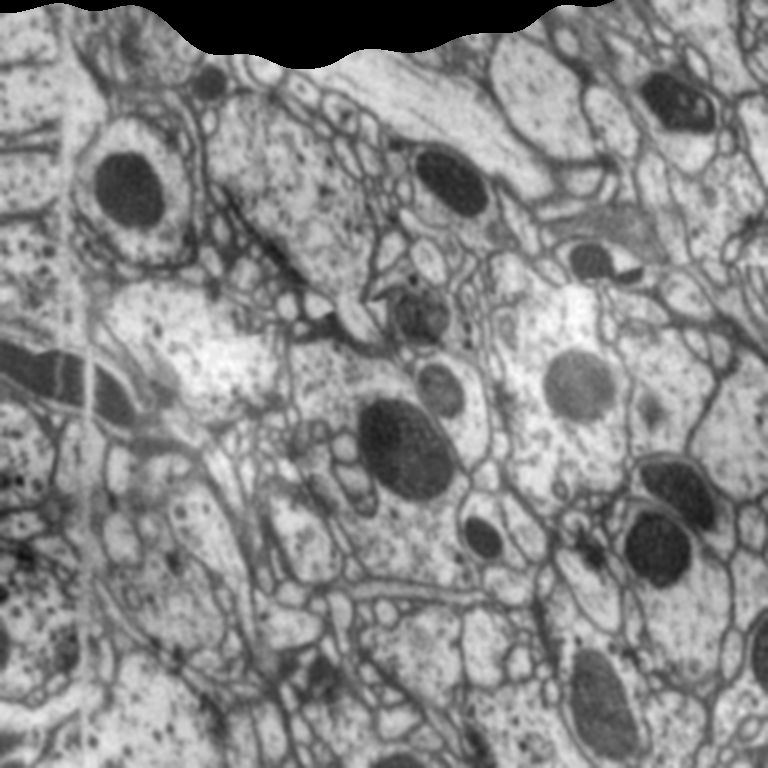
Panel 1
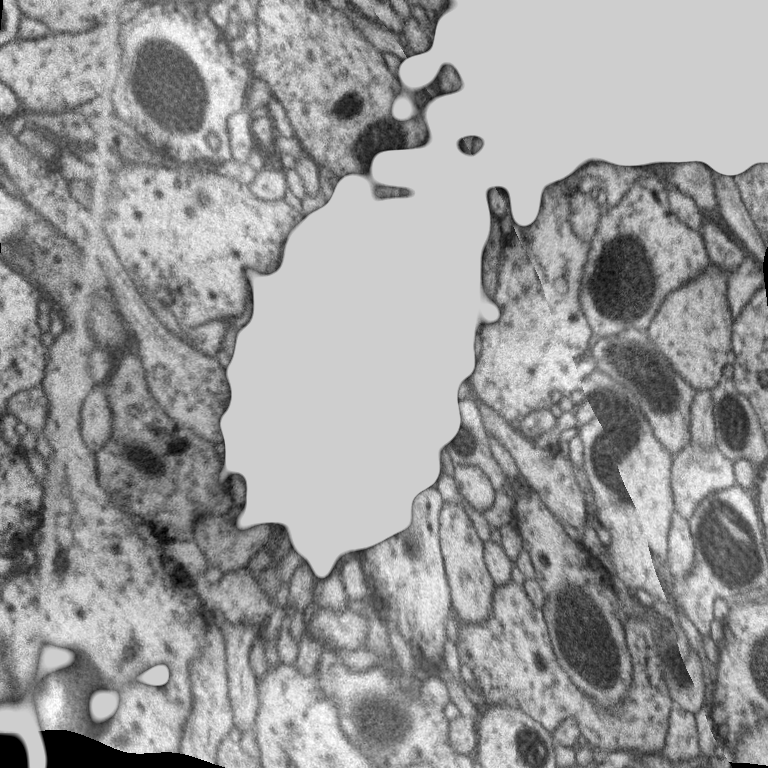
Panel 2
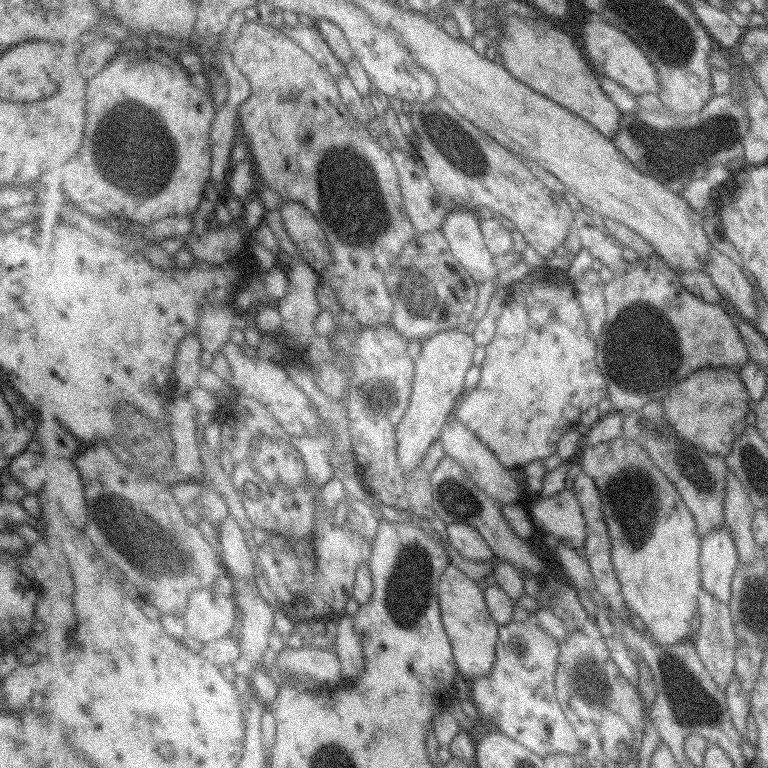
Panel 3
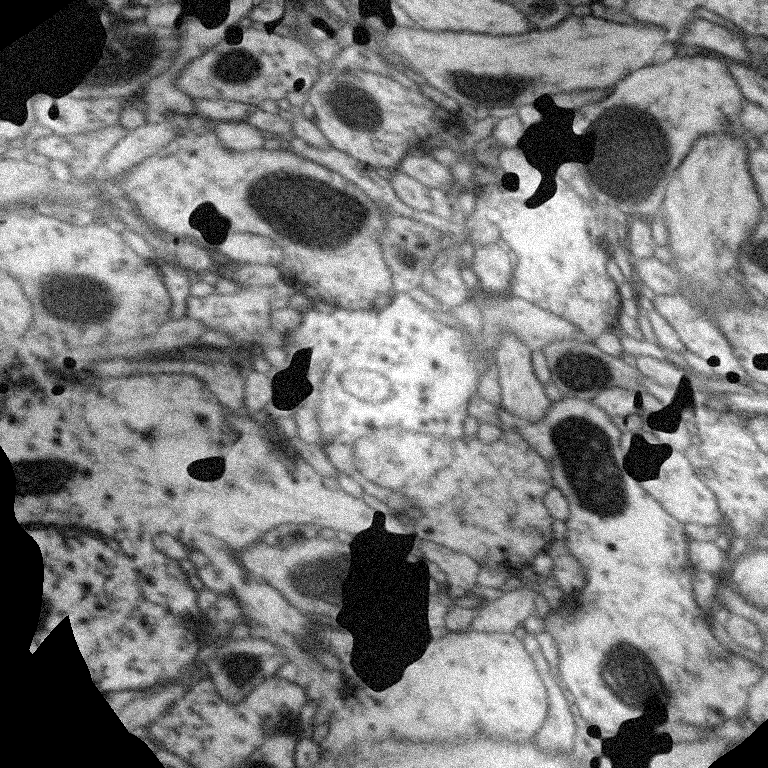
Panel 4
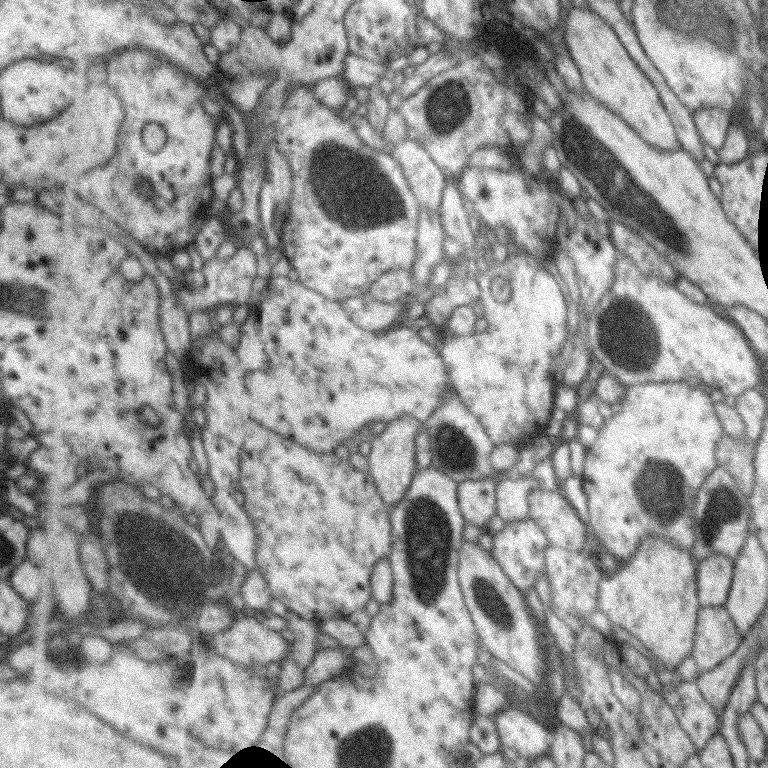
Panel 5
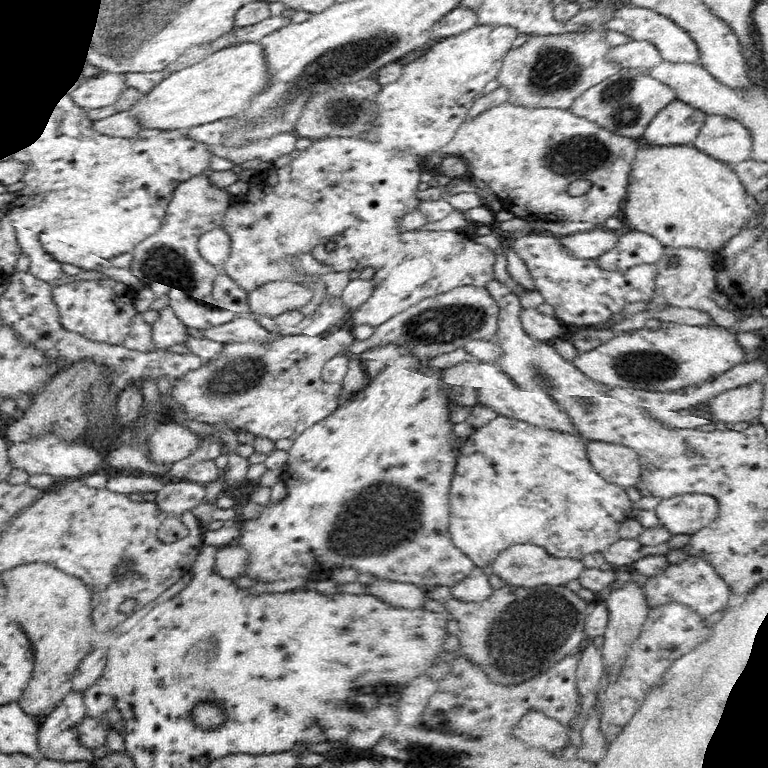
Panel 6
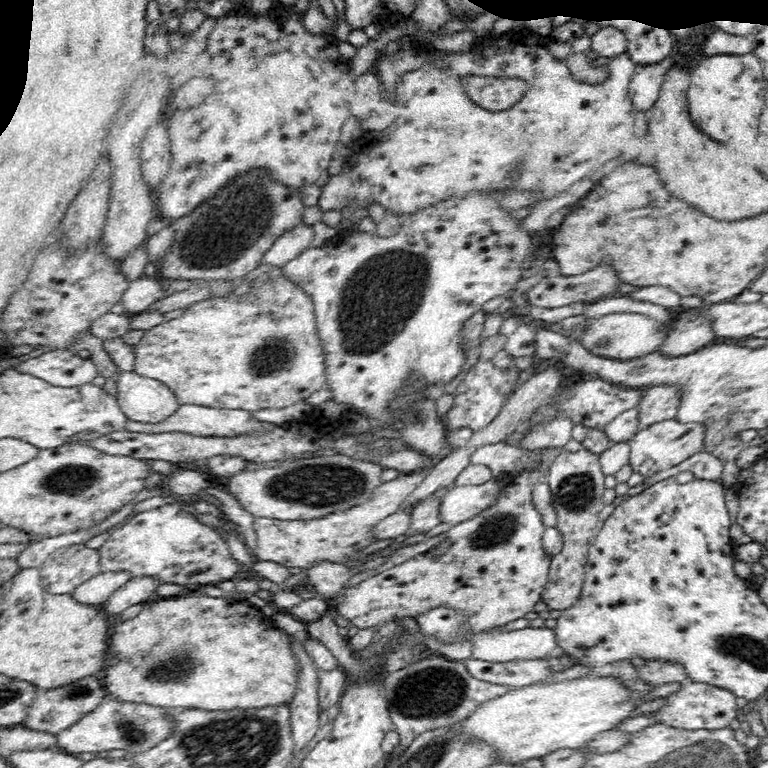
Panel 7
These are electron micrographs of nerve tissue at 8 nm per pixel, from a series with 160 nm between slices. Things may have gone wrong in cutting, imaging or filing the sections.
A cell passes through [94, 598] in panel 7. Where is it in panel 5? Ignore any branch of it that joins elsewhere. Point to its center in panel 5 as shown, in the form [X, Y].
[574, 579]

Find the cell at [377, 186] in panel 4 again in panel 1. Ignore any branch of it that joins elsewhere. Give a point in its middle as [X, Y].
[393, 245]

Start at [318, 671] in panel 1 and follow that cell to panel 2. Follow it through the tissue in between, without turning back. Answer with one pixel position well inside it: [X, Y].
[402, 731]

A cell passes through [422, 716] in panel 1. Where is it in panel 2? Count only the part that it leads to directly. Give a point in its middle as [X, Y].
[350, 630]

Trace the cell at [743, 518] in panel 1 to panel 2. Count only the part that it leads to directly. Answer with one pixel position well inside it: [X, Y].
[704, 431]

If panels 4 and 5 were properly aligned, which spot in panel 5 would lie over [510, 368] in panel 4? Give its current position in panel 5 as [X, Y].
[398, 420]

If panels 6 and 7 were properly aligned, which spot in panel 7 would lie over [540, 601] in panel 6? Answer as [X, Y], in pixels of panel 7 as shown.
[226, 255]

